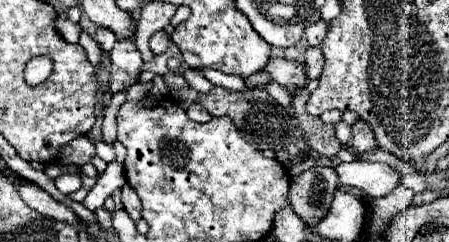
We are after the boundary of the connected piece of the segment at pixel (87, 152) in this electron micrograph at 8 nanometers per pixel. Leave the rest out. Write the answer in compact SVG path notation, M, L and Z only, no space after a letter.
M78 136L76 140L72 140L70 144L66 144L58 156L56 156L56 164L86 164L96 156L96 144L92 138Z

